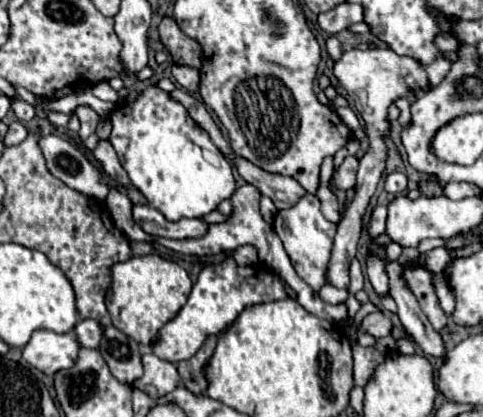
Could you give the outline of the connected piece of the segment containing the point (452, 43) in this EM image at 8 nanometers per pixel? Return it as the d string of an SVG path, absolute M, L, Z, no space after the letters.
M451 33L447 35L437 35L437 49L439 51L457 51L461 49L461 43L457 37L453 37Z

